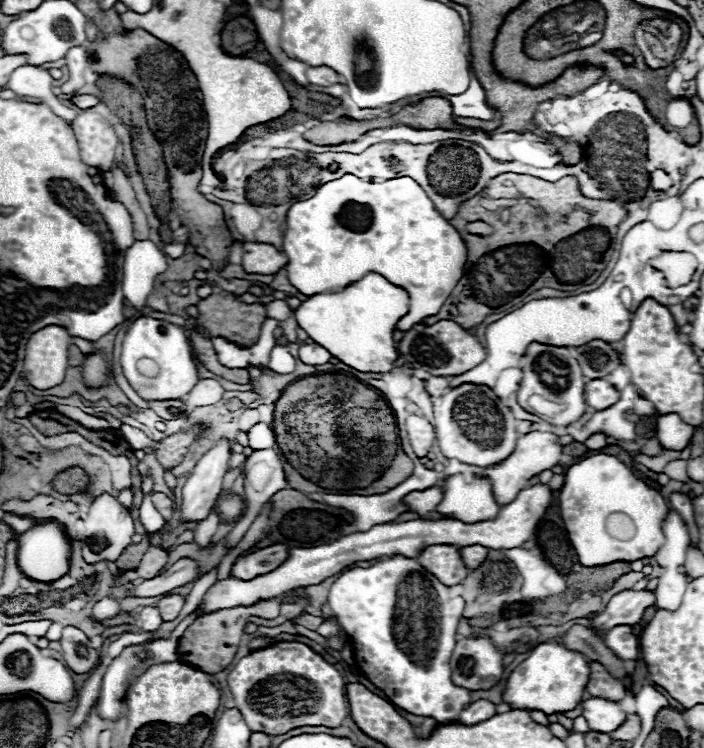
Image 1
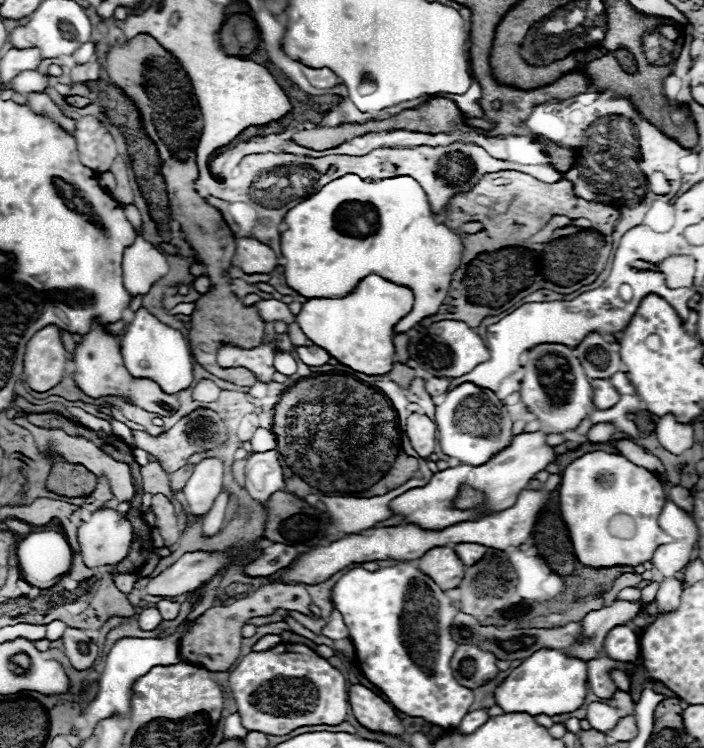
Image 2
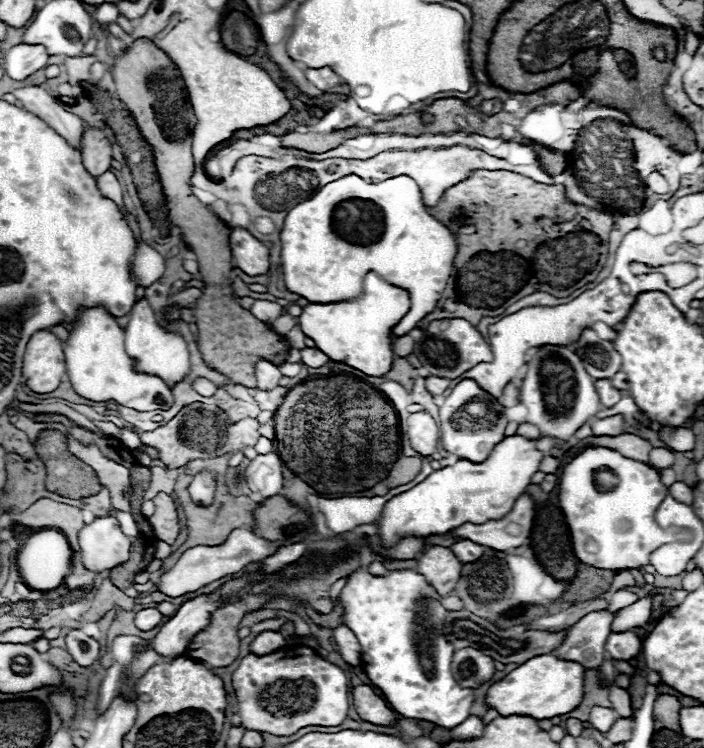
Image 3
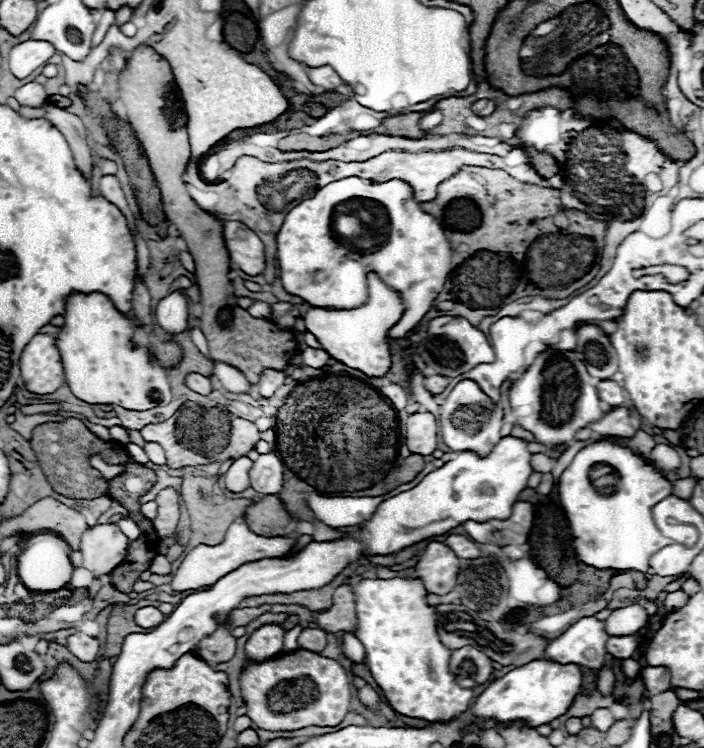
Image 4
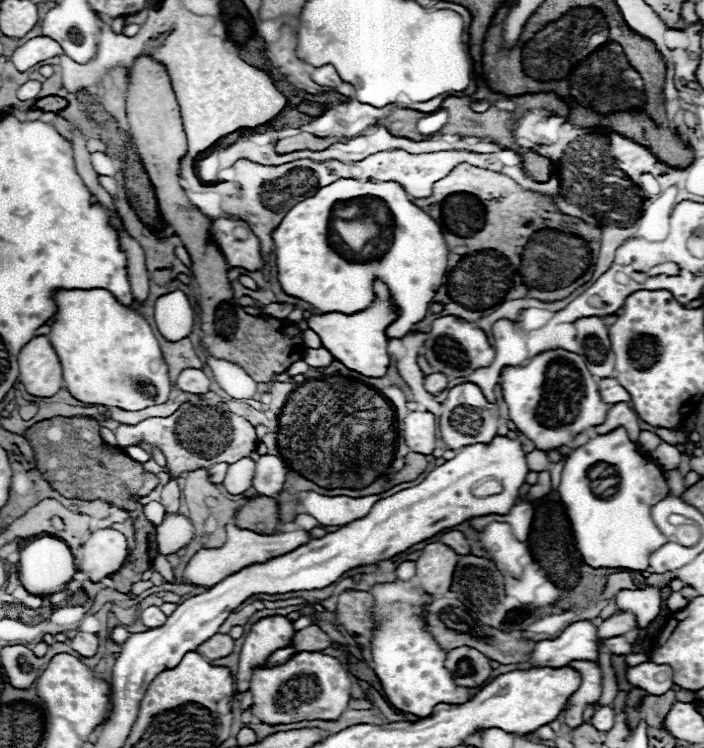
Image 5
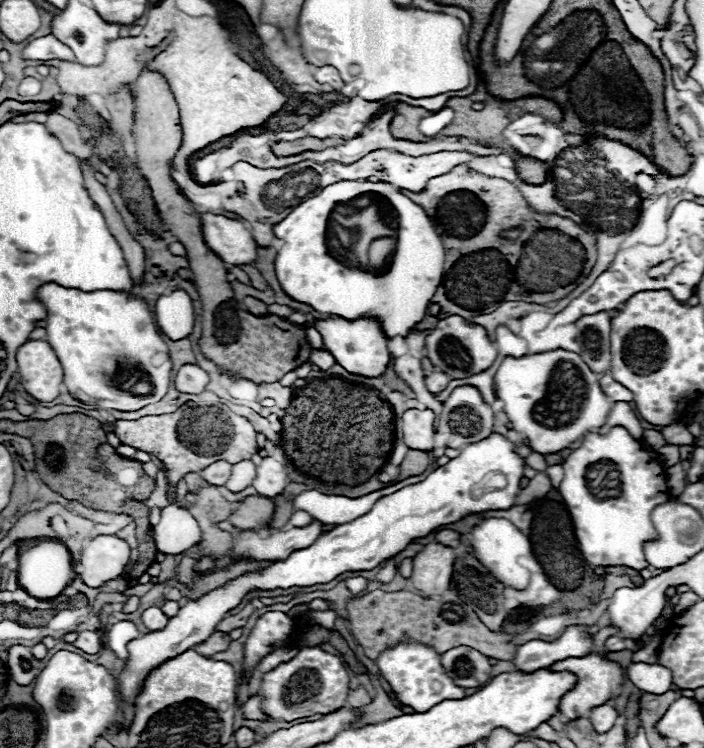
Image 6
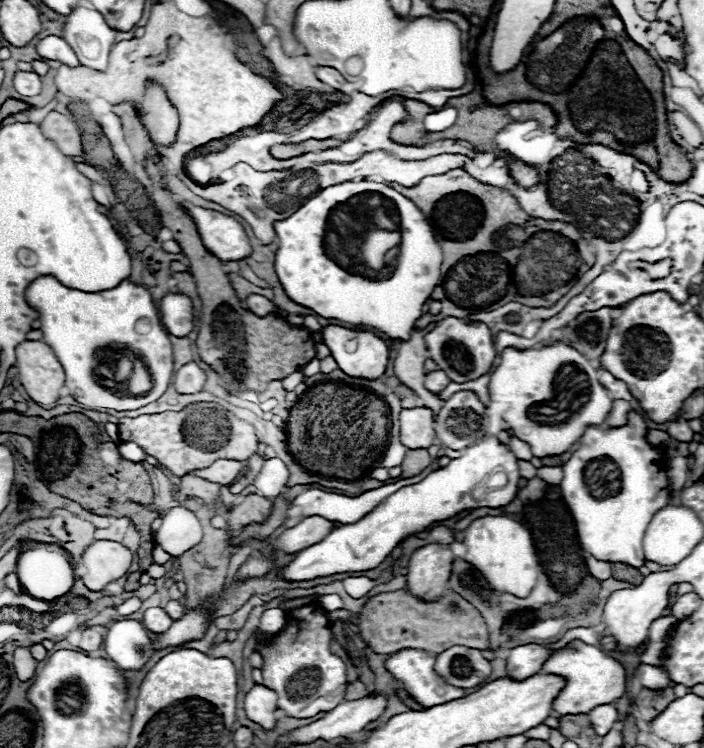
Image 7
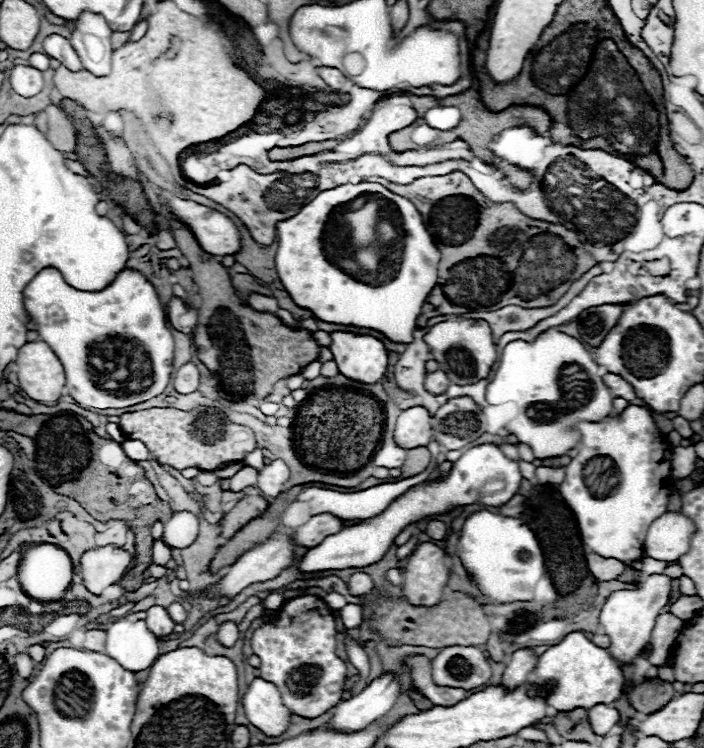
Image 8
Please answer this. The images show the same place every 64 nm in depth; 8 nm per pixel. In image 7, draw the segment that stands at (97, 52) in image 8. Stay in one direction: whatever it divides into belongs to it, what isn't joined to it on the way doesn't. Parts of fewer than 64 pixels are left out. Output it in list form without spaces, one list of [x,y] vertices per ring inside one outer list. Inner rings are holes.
[[[78,6],[70,16],[66,16],[62,38],[74,48],[82,66],[104,72],[114,36],[116,30],[106,24],[100,12]]]

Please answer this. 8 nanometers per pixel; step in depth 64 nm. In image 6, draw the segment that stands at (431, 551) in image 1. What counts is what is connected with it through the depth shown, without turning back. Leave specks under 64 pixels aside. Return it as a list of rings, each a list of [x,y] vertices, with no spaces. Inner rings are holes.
[[[426,544],[422,552],[412,558],[410,582],[424,596],[440,596],[450,586],[456,554],[444,544]]]

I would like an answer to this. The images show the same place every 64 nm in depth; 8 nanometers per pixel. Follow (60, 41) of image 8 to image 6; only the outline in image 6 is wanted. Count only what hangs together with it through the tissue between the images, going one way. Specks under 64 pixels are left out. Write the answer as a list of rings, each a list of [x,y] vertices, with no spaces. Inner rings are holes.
[[[42,36],[32,40],[26,50],[24,50],[24,58],[34,58],[34,60],[68,60],[74,62],[74,54],[70,52],[70,48],[66,48],[66,44],[62,44],[58,38],[54,36]]]

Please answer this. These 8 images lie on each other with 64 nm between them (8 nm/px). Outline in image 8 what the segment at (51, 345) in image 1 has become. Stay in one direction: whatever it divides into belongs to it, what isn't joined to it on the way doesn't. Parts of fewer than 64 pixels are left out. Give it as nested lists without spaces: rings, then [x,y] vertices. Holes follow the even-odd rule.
[[[26,342],[18,350],[20,388],[36,402],[54,404],[62,396],[64,366],[46,342]]]

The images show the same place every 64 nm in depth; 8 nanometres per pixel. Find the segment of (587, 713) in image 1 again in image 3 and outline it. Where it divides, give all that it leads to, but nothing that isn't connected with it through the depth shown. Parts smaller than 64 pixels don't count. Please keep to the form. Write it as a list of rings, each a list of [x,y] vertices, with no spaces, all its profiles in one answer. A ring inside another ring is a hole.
[[[594,706],[594,708],[590,710],[588,722],[590,722],[596,730],[600,730],[600,732],[608,732],[608,730],[612,728],[612,724],[616,722],[616,716],[614,716],[614,712],[612,712],[610,708]]]

